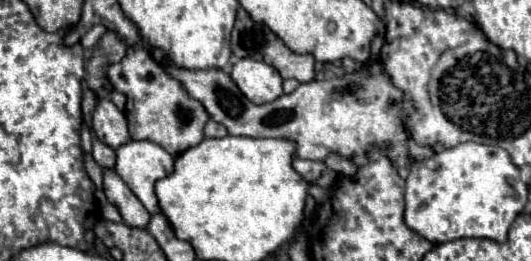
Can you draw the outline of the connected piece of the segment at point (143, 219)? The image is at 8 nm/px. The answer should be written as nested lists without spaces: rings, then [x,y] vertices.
[[[104,171],[104,193],[108,201],[116,205],[128,227],[138,227],[138,229],[148,227],[152,215],[142,207],[138,197],[126,187],[126,183],[114,171]]]

